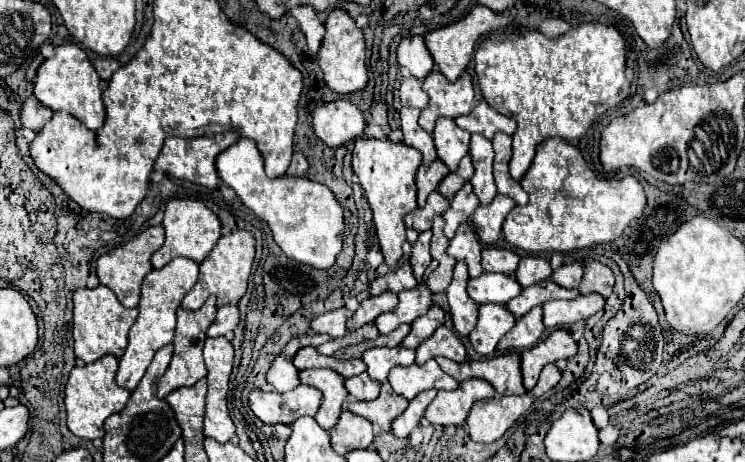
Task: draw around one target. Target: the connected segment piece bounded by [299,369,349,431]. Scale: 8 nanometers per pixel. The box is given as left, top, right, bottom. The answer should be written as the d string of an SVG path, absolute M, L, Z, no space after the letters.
M303 369L299 371L299 381L311 387L317 387L323 393L323 401L319 411L315 413L315 421L329 431L339 421L343 405L349 397L343 385L345 379L331 369Z

